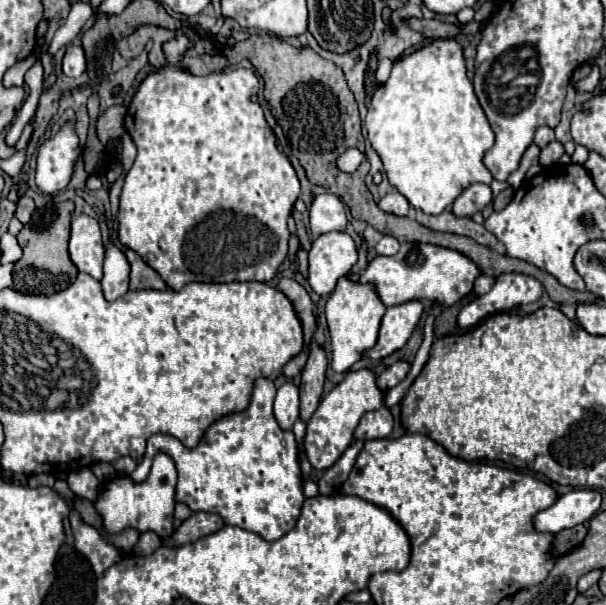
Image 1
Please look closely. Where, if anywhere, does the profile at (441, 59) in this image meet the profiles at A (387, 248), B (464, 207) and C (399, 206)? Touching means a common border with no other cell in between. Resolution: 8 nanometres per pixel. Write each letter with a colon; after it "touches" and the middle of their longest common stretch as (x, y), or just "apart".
A: apart
B: touches (464, 189)
C: touches (405, 197)

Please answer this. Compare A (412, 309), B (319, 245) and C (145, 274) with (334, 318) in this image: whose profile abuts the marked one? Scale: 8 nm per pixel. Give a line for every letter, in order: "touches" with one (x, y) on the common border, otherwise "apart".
A: touches (377, 334)
B: touches (336, 284)
C: apart

